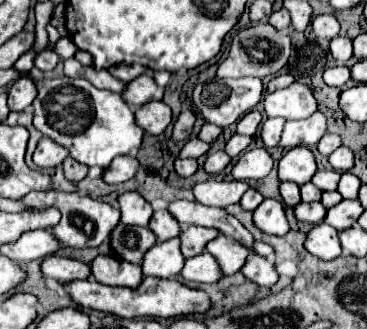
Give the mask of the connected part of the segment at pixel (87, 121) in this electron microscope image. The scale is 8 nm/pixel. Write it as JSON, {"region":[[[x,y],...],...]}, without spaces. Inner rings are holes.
{"region":[[[85,78],[35,80],[37,98],[33,100],[33,126],[47,138],[69,150],[69,156],[85,166],[109,168],[117,156],[127,156],[143,142],[145,130],[135,122],[135,114],[121,94],[99,90]]]}

